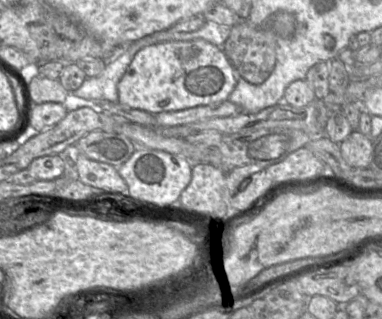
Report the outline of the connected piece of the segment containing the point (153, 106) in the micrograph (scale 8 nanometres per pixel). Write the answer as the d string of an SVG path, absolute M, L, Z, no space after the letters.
M203 39L164 41L141 48L117 85L118 103L151 114L179 111L228 100L236 85L234 68L223 50Z

